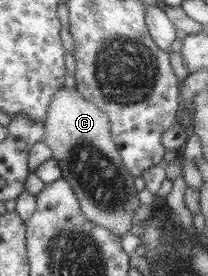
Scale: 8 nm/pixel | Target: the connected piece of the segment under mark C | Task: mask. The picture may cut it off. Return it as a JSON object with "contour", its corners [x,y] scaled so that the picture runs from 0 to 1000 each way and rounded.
{"contour":[[[303,312],[284,337],[264,341],[264,366],[245,399],[226,409],[216,514],[255,540],[264,580],[303,616],[303,645],[317,645],[341,674],[375,696],[380,732],[394,739],[399,772],[438,804],[514,822],[514,833],[553,848],[601,848],[630,826],[639,764],[668,750],[659,688],[639,674],[644,634],[606,616],[567,551],[567,529],[543,507],[529,471],[524,420],[486,399],[452,370],[428,370],[370,326],[332,326]]]}

